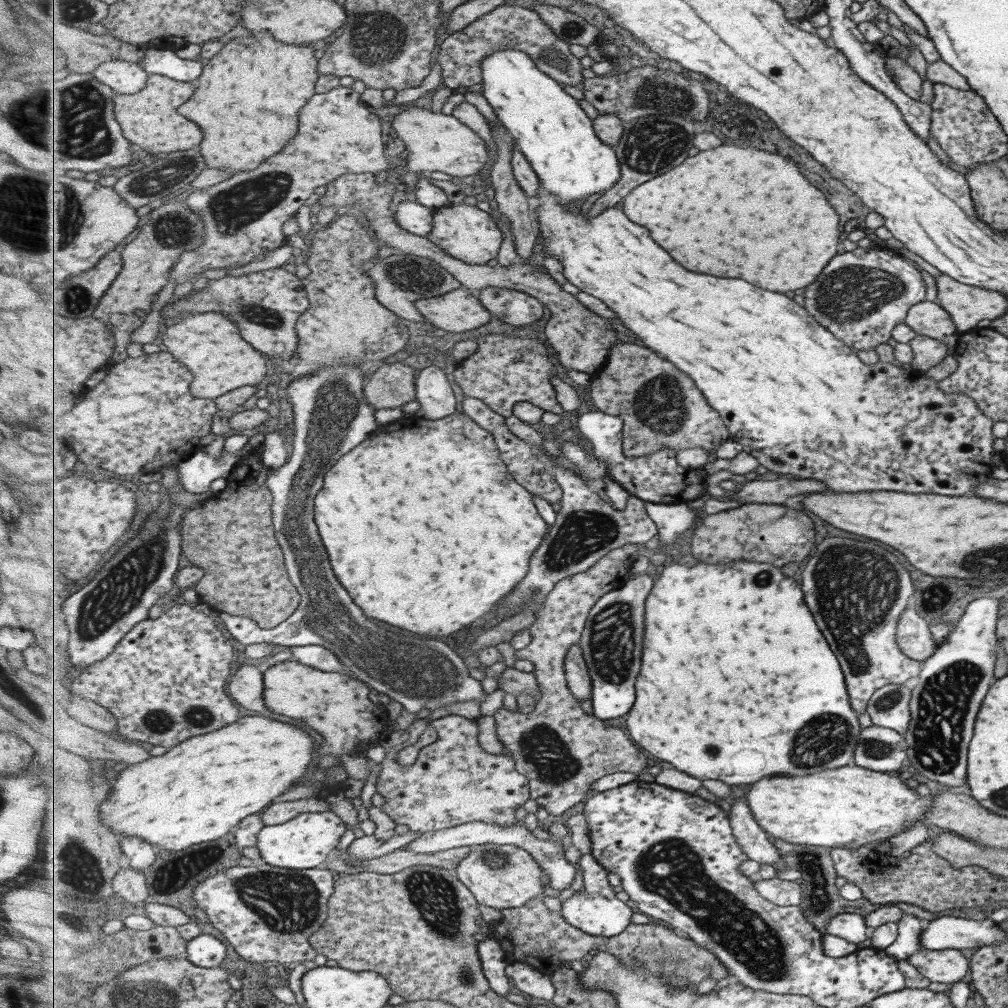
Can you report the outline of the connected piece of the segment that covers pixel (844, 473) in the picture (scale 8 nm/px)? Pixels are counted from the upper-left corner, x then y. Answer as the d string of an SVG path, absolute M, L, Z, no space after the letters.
M547 189L536 194L538 198L537 215L542 234L542 249L545 255L550 254L561 261L565 268L565 276L571 284L580 288L587 294L592 294L605 302L605 304L617 312L617 318L627 328L631 328L649 348L653 348L657 354L663 354L669 362L679 366L683 372L691 374L695 378L695 384L705 392L707 400L715 410L722 415L723 422L730 430L732 440L743 445L744 452L757 458L760 464L767 470L781 474L792 474L795 478L813 478L821 480L831 492L871 492L871 490L891 491L907 494L931 493L943 496L961 496L972 494L977 484L991 480L991 470L995 464L991 462L995 454L991 448L993 438L991 426L993 421L981 414L975 402L965 394L941 393L937 382L925 377L924 371L914 369L912 366L897 367L885 362L877 362L873 365L865 365L859 361L851 348L843 345L839 339L823 330L811 314L799 306L795 300L791 300L785 294L775 294L769 290L763 290L755 284L749 284L741 278L715 278L709 274L695 274L683 268L679 262L675 262L667 250L663 250L653 238L651 232L645 226L639 226L631 222L623 210L611 207L596 217L588 217L591 204L578 208L577 214L567 210L560 203L560 198L551 194Z

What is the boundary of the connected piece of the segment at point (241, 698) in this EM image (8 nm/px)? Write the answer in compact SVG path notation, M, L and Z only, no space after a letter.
M243 665L235 673L230 684L231 696L234 700L247 710L253 712L261 712L269 718L275 720L283 720L287 722L287 718L281 718L279 714L275 714L273 710L269 710L264 699L264 669L259 666Z

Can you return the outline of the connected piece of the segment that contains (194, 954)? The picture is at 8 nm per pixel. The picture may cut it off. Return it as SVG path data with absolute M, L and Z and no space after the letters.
M201 934L198 938L188 942L188 948L185 952L184 957L194 962L197 966L202 966L203 968L213 968L223 966L222 962L227 958L227 946L223 944L219 938L209 934Z

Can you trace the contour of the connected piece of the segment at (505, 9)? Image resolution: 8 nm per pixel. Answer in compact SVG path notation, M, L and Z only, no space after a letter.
M518 5L497 7L463 30L451 33L439 47L436 62L442 70L441 82L444 87L455 90L462 90L473 84L482 84L481 66L484 58L505 49L527 51L542 71L562 84L582 87L586 80L581 77L583 76L581 60L571 54L569 43L555 34L537 11Z

